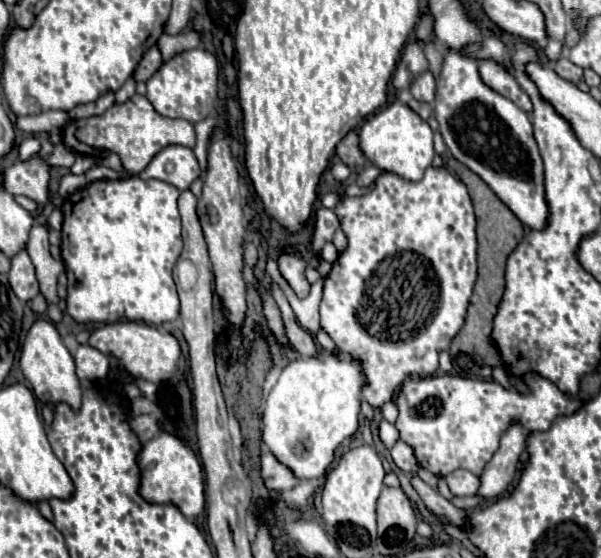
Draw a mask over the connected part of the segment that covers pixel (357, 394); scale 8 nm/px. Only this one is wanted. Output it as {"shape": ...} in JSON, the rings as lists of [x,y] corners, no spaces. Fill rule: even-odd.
{"shape":[[[320,350],[318,358],[304,358],[300,356],[282,370],[276,386],[266,398],[264,414],[262,414],[262,442],[270,448],[270,452],[288,466],[298,480],[312,480],[320,478],[326,472],[326,466],[334,458],[334,450],[354,432],[358,430],[358,416],[360,416],[360,398],[362,398],[364,374],[360,364],[346,354],[330,354]]]}

